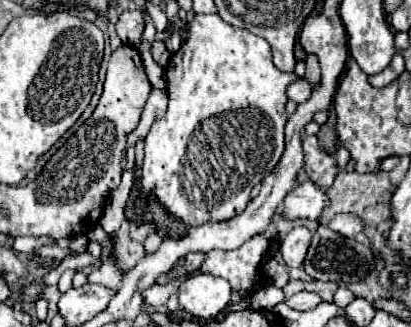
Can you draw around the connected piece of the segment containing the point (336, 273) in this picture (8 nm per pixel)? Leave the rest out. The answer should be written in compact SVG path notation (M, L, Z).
M320 225L312 237L312 245L304 261L304 271L314 281L334 281L334 283L344 283L344 285L358 283L376 271L374 251L370 249L370 245L362 245L356 239L342 237L334 233L332 229L328 229L326 225Z

